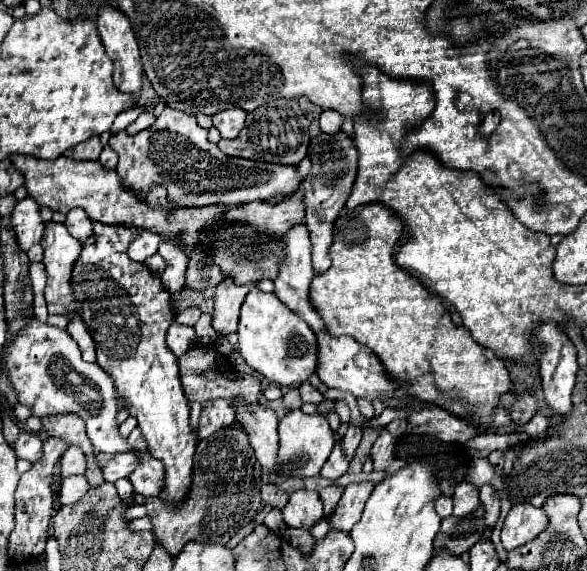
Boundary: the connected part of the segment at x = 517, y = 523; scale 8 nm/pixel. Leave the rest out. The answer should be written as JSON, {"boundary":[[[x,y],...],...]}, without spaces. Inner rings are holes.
{"boundary":[[[513,504],[501,530],[501,544],[503,548],[515,550],[545,530],[549,524],[549,516],[543,508],[535,508],[531,504]]]}

